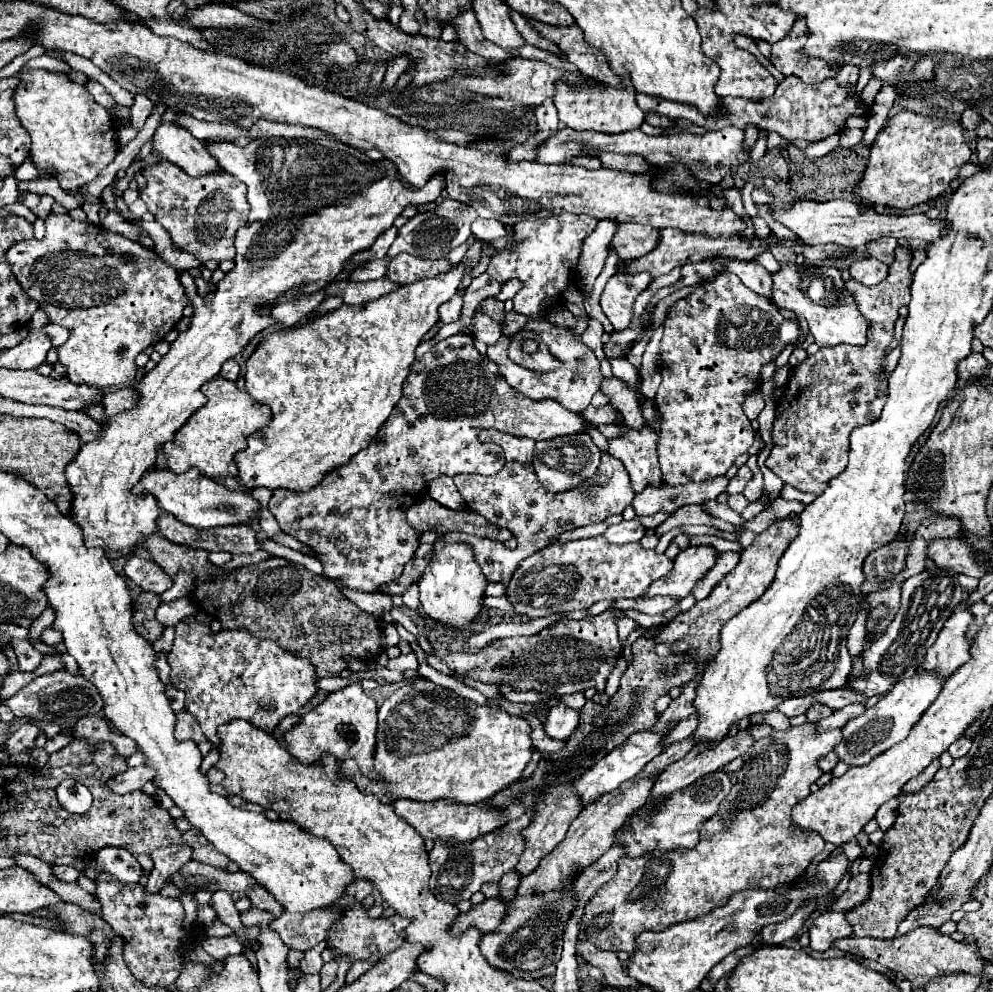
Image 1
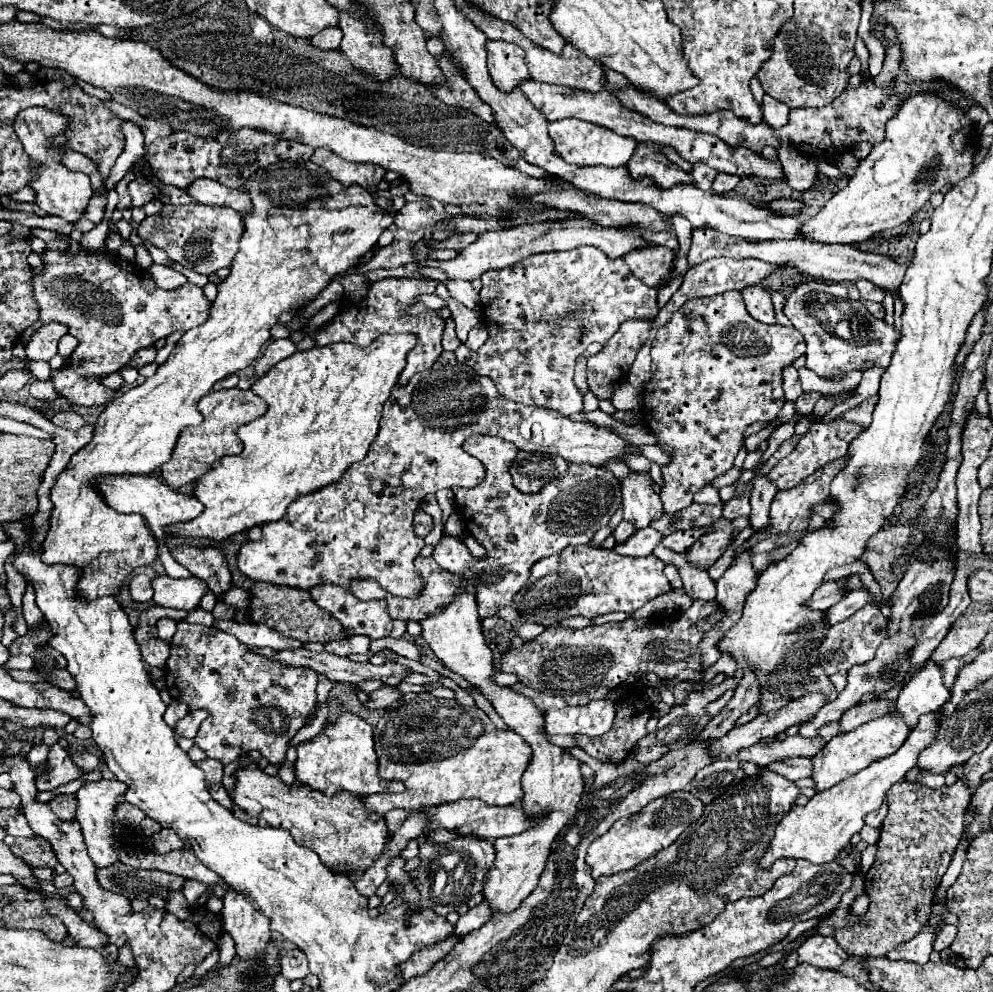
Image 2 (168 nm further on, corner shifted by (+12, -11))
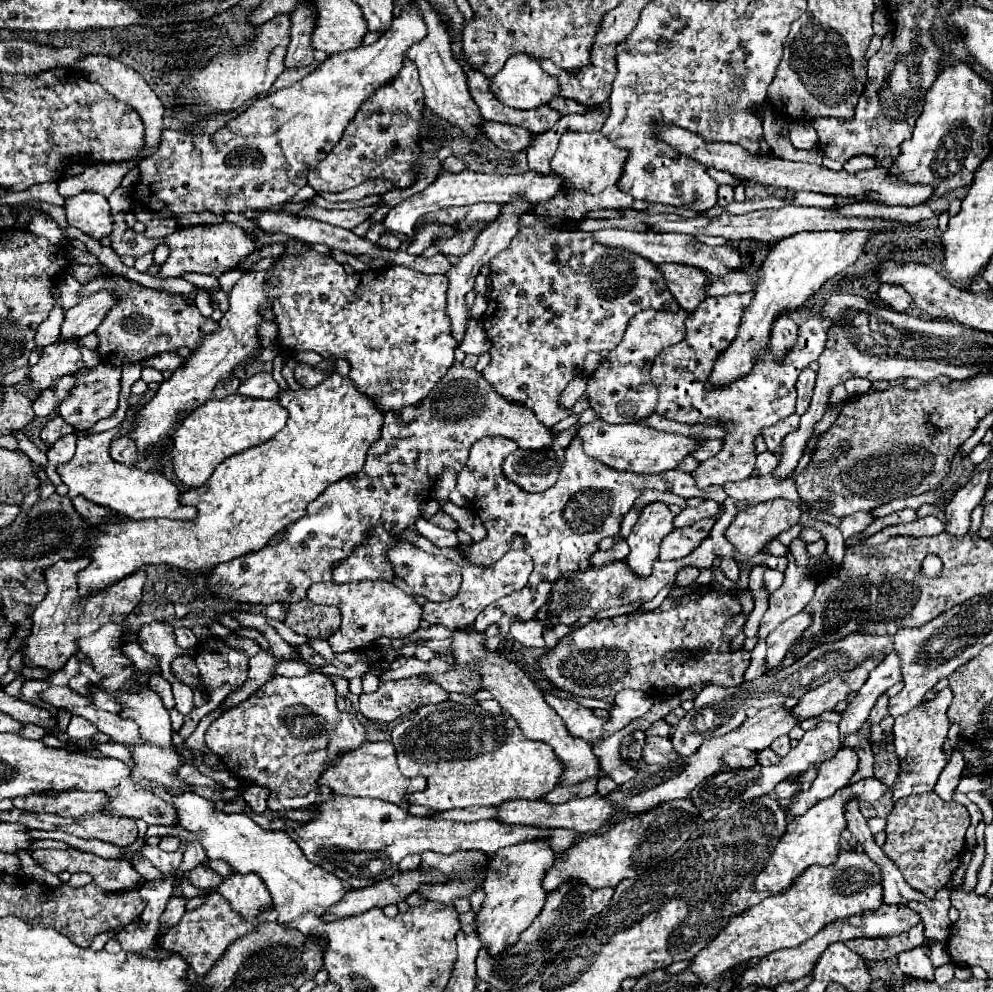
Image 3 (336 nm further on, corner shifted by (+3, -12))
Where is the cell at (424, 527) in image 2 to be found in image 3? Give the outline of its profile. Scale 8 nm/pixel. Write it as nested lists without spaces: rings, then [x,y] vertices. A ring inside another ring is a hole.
[[[438,511],[432,519],[430,519],[430,523],[434,523],[434,525],[438,525],[438,527],[442,527],[442,529],[450,529],[450,531],[458,531],[458,523],[448,515],[448,513],[444,513],[444,511]]]

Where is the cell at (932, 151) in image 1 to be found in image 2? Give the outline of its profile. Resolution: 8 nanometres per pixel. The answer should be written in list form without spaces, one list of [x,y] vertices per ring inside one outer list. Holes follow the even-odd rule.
[[[917,94],[913,98],[907,98],[897,110],[895,118],[887,122],[885,138],[873,144],[867,158],[859,160],[855,174],[849,178],[849,184],[843,190],[839,190],[817,216],[805,222],[801,226],[801,232],[813,242],[853,244],[867,240],[879,232],[891,230],[907,222],[915,212],[919,212],[923,204],[929,202],[929,196],[933,192],[939,192],[945,184],[957,184],[961,178],[969,176],[973,170],[975,148],[977,148],[977,130],[971,126],[969,134],[969,118],[961,110],[929,94]],[[929,138],[939,138],[939,148]]]

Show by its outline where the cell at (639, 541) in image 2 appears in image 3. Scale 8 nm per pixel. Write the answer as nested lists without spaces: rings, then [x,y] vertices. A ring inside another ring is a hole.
[[[704,517],[688,527],[674,529],[660,545],[660,559],[684,559],[688,557],[704,539],[710,537],[710,531],[714,527],[714,517]]]

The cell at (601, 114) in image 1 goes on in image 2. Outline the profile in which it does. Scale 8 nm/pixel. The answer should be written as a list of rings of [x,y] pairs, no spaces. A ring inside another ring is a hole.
[[[565,118],[565,120],[557,120],[557,122],[549,122],[549,134],[555,140],[555,150],[557,154],[569,162],[569,164],[577,164],[577,166],[623,166],[629,162],[629,158],[633,156],[633,150],[637,148],[637,140],[635,138],[625,138],[619,134],[613,134],[611,130],[605,130],[603,126],[585,122],[585,120],[577,120],[577,118]]]

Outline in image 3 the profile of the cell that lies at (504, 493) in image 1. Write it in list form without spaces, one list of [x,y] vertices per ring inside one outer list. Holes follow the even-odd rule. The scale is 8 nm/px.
[[[484,437],[484,439],[476,441],[472,445],[472,449],[470,449],[470,457],[468,457],[466,469],[458,473],[458,483],[456,483],[456,489],[462,493],[462,497],[468,501],[468,505],[472,505],[470,507],[472,513],[482,519],[482,523],[484,523],[484,527],[488,531],[488,537],[484,541],[474,543],[464,553],[466,561],[470,561],[470,564],[487,567],[490,566],[490,563],[496,563],[498,559],[502,559],[502,555],[506,555],[510,549],[522,549],[522,551],[530,553],[532,559],[534,559],[534,573],[530,575],[530,583],[522,591],[516,591],[514,595],[498,599],[498,603],[494,603],[490,607],[492,611],[482,611],[482,615],[478,615],[478,619],[474,621],[474,629],[482,631],[482,633],[490,625],[498,625],[500,633],[508,635],[512,623],[534,619],[538,609],[548,601],[548,593],[552,589],[552,583],[562,579],[566,573],[578,571],[580,563],[584,559],[590,559],[590,555],[594,555],[598,551],[596,543],[602,537],[616,537],[620,533],[620,525],[622,525],[624,515],[632,509],[636,499],[642,495],[642,491],[658,489],[658,491],[670,491],[670,493],[676,493],[676,495],[682,495],[682,497],[708,497],[708,499],[713,499],[716,503],[724,503],[724,499],[726,499],[724,487],[698,489],[696,483],[694,483],[694,477],[690,473],[684,473],[684,471],[678,471],[678,469],[664,471],[662,475],[634,475],[632,471],[616,471],[612,467],[606,467],[604,463],[598,463],[596,459],[590,459],[582,451],[582,441],[578,437],[566,447],[566,455],[564,455],[566,461],[564,461],[564,465],[560,469],[556,485],[552,489],[546,489],[540,495],[530,495],[530,493],[518,489],[514,483],[506,481],[506,477],[502,475],[502,469],[500,469],[502,459],[506,455],[510,455],[510,451],[514,451],[514,449],[518,449],[518,445],[512,439],[506,439],[506,437]],[[568,503],[570,503],[570,507],[586,507],[586,523],[590,523],[590,529],[586,527],[586,533],[578,533],[566,521],[564,511],[566,511]]]

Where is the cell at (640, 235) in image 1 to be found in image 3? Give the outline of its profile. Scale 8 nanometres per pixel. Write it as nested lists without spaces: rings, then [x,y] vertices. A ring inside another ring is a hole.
[[[664,263],[658,265],[660,271],[666,277],[668,289],[674,295],[674,299],[680,303],[680,307],[688,313],[694,313],[698,303],[706,299],[706,273],[688,267],[688,265],[674,265],[674,263]]]

